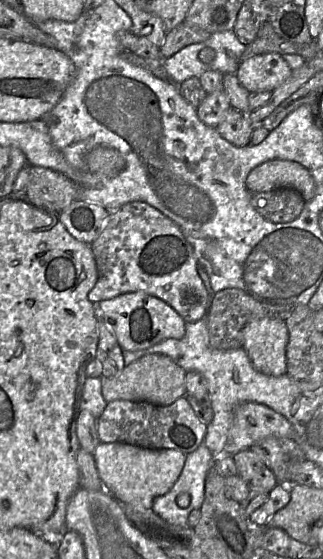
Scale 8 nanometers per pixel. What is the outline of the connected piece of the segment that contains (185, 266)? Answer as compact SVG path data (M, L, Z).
M142 201L111 211L100 235L90 244L96 261L97 282L88 293L93 304L118 295L143 291L169 304L185 322L206 317L211 294L198 274L198 259L179 226Z

